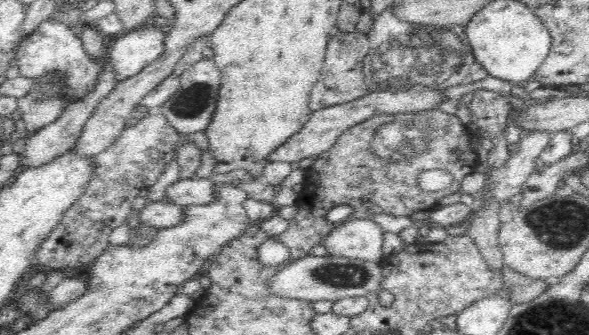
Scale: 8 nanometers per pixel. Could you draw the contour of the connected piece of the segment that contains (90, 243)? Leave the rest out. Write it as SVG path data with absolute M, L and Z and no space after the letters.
M159 111L143 114L135 126L129 126L121 132L121 136L109 146L107 150L96 154L95 156L95 176L91 176L89 184L81 196L63 213L60 223L49 234L49 238L34 255L35 263L41 266L57 270L75 270L77 266L84 266L93 262L105 248L109 246L109 239L113 236L113 230L123 222L126 222L127 215L132 210L135 198L139 194L145 193L145 190L157 183L165 171L165 165L171 163L177 158L177 142L181 140L179 132L167 121L167 118Z

